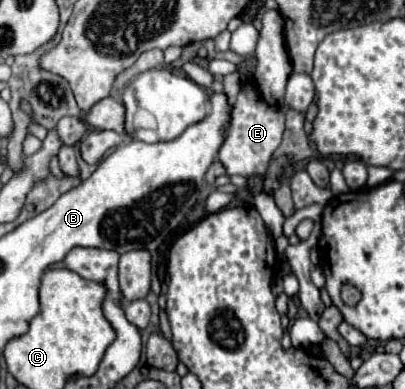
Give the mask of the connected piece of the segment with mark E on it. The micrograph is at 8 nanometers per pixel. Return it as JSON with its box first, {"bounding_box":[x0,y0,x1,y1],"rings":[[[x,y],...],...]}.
{"bounding_box":[218,81,286,177],"rings":[[[246,81],[244,87],[240,89],[226,141],[218,153],[218,161],[226,167],[228,175],[244,175],[244,177],[266,175],[268,159],[272,159],[272,153],[282,143],[284,121],[286,121],[282,111],[278,111],[276,107],[270,107],[266,101],[262,101],[262,97],[254,89],[256,87],[252,81]]]}

